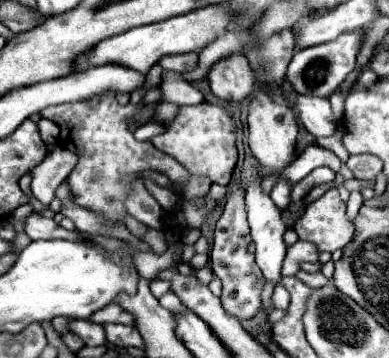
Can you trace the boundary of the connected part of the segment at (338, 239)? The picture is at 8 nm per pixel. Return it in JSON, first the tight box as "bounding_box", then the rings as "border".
{"bounding_box":[294,190,354,252],"border":[[[328,190],[312,202],[294,224],[294,230],[300,240],[312,242],[318,252],[344,248],[354,236],[354,228],[346,220],[346,202],[340,200],[338,190]]]}

